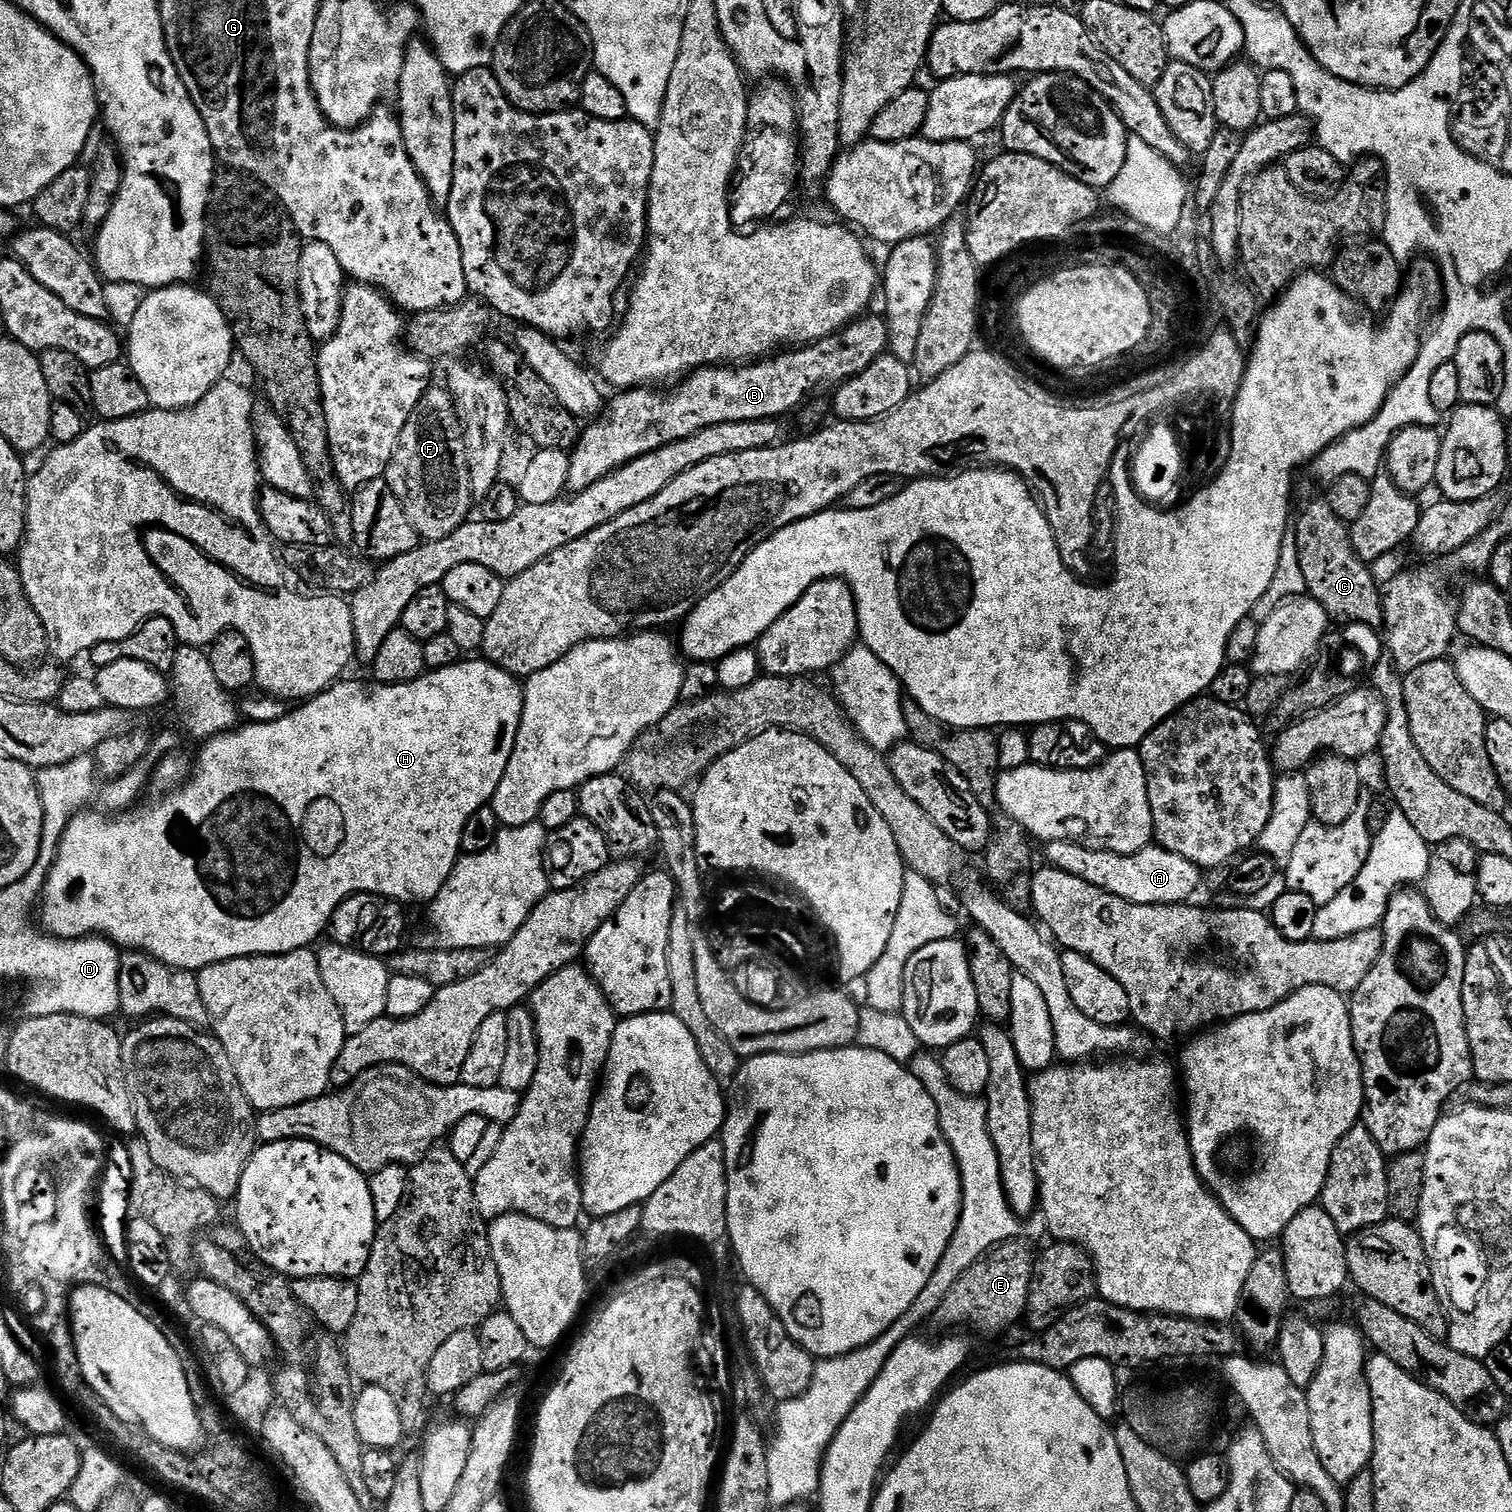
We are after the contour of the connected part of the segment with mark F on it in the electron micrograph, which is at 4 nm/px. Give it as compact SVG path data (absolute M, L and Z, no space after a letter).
M440 386L429 387L428 392L420 401L418 406L414 406L414 414L410 414L410 418L406 422L406 426L402 430L400 435L400 441L396 447L396 452L392 456L391 462L388 464L388 471L386 473L386 479L388 485L394 490L394 494L400 499L400 505L404 507L404 513L406 518L414 526L414 530L420 536L421 541L427 542L430 540L441 540L446 538L450 534L454 534L454 530L458 530L469 519L468 511L473 511L474 501L472 498L472 491L470 490L470 470L468 469L468 463L466 462L466 454L464 453L464 429L460 422L460 417L452 401L452 395L449 394L447 387Z

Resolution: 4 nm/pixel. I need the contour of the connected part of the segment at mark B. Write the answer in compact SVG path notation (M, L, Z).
M865 315L851 324L828 336L825 340L801 347L799 350L784 350L767 358L761 358L747 366L709 366L697 368L695 372L685 375L682 382L667 396L664 390L645 390L634 388L621 391L616 397L607 401L606 407L599 418L580 433L580 440L570 455L570 478L568 492L575 494L594 486L602 478L606 478L614 470L650 454L667 444L678 442L682 438L690 438L690 434L698 434L698 430L706 430L710 426L718 426L722 422L750 422L751 420L775 420L784 418L787 412L799 409L813 395L819 384L829 380L832 386L854 378L870 366L870 362L885 355L888 348L888 325L883 315Z

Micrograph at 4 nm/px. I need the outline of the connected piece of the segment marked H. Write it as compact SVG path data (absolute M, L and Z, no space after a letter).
M476 658L461 659L459 664L446 666L437 672L425 671L424 675L409 684L378 684L375 682L363 684L360 680L341 679L333 684L327 692L319 692L311 700L293 707L296 708L293 712L291 709L285 716L274 722L266 722L265 724L248 722L245 723L245 728L236 726L229 731L221 732L220 735L212 736L210 739L203 741L201 748L204 749L201 750L200 757L196 760L196 768L194 764L187 781L181 784L179 788L161 795L164 797L153 808L146 810L137 807L135 810L124 810L116 814L120 816L112 816L109 820L102 813L92 812L93 810L77 812L76 816L66 826L64 836L60 840L60 849L56 852L56 860L53 862L48 880L44 884L42 893L44 913L41 916L39 913L38 916L43 931L47 932L49 936L56 937L57 940L81 940L83 936L102 936L105 940L112 941L113 944L121 949L146 952L149 956L153 956L156 960L161 960L163 964L168 964L172 968L183 968L185 972L197 973L200 969L211 964L221 964L223 960L233 960L243 956L281 956L299 948L315 945L315 940L323 932L325 935L326 929L331 925L332 915L336 913L340 903L346 897L357 892L368 892L371 896L384 896L387 900L395 900L404 906L409 906L408 904L427 905L442 890L442 886L446 886L457 860L462 855L460 843L462 842L462 830L466 826L466 822L470 822L470 818L478 809L491 805L492 795L498 790L498 782L502 782L502 774L506 774L506 766L510 762L510 754L514 750L514 742L516 741L518 726L522 718L524 690L521 681L517 677L511 676L504 668L499 668L497 664L490 664L483 658L472 659Z

